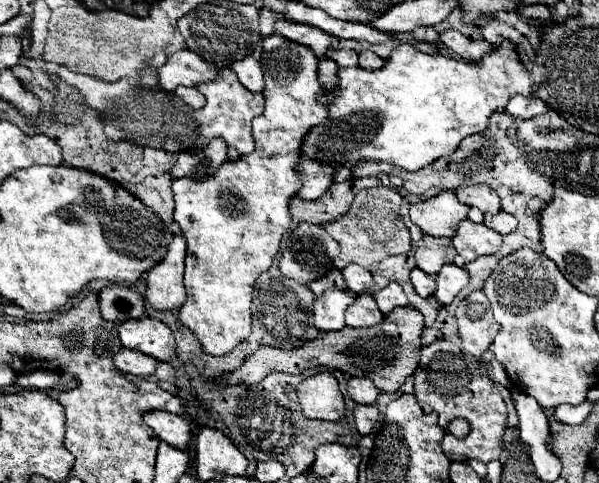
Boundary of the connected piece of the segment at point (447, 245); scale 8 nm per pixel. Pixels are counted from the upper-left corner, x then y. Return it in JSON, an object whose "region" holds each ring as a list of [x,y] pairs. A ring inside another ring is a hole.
{"region":[[[424,235],[416,243],[416,263],[428,275],[438,275],[438,271],[444,265],[452,263],[454,257],[456,257],[456,251],[450,239],[438,239],[438,237]]]}

